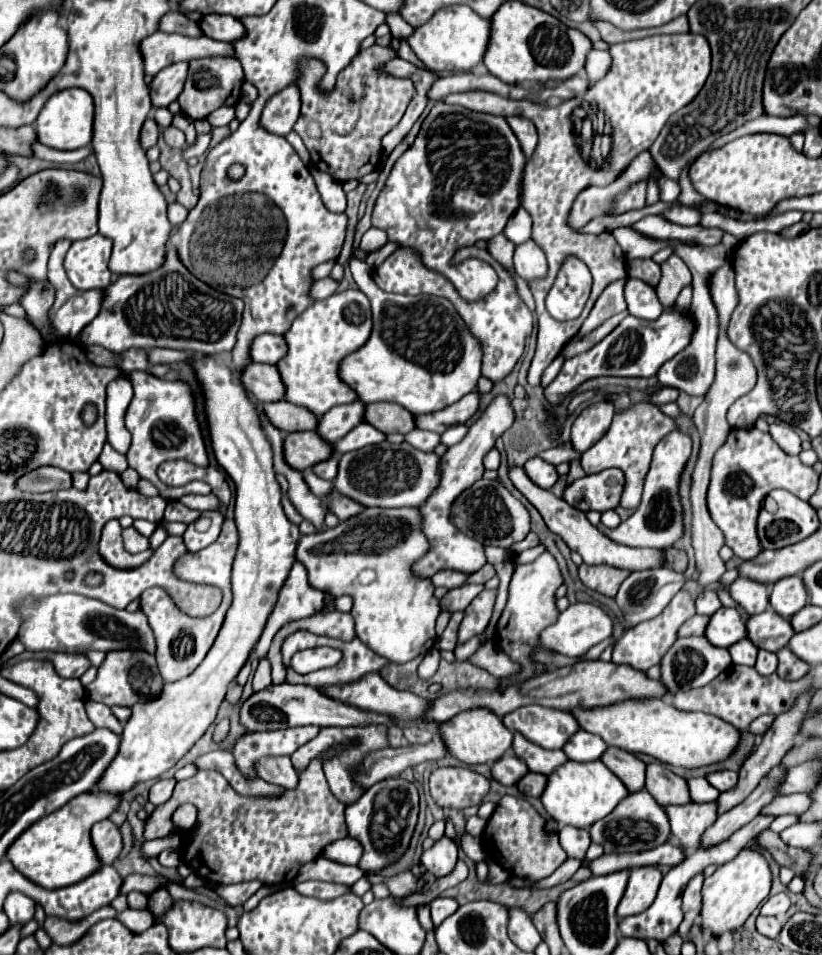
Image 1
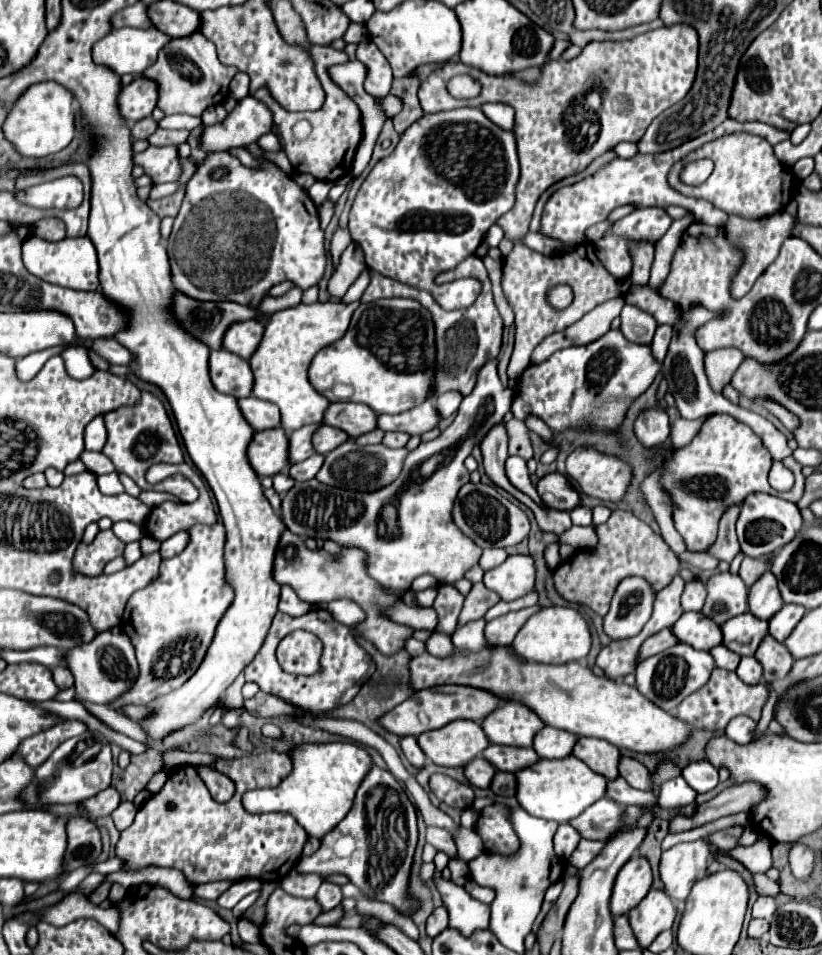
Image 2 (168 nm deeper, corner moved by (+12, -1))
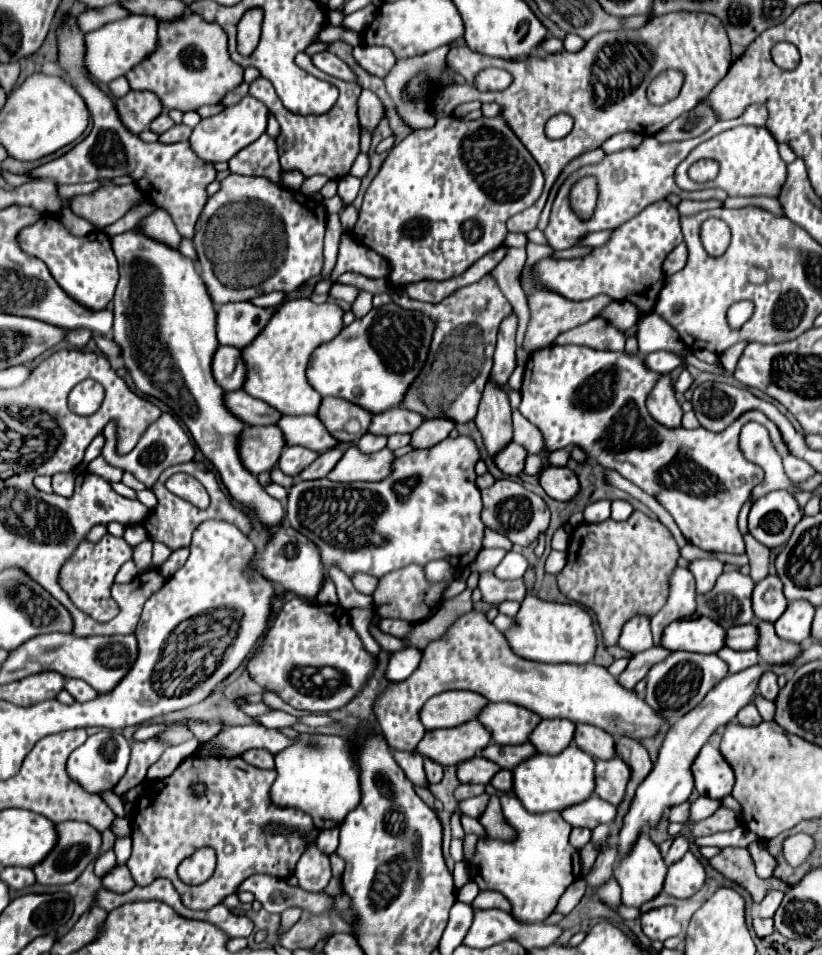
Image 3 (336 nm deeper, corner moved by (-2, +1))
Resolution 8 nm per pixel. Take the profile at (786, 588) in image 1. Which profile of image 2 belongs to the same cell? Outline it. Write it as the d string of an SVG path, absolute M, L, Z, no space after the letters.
M764 572L748 592L748 610L760 620L770 620L782 608L782 596L778 594L778 584L774 574Z

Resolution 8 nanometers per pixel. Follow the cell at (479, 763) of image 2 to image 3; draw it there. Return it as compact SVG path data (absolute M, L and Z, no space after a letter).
M474 756L472 760L466 760L458 766L458 780L464 784L490 784L498 770L498 764L486 760L484 756Z

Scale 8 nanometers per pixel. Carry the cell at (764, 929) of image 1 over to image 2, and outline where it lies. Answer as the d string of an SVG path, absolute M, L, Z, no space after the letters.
M752 920L750 926L748 926L748 936L750 938L760 938L766 930L768 930L768 922L766 920Z

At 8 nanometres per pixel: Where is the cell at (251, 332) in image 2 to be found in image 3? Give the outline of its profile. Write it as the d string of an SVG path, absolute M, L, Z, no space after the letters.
M252 302L224 304L218 310L218 322L216 322L218 342L242 350L244 346L252 344L252 340L264 330L268 318L274 316L276 308L280 306L282 304L272 308L258 308Z

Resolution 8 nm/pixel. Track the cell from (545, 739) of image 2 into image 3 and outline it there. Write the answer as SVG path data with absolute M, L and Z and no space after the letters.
M556 718L556 720L542 720L536 730L530 734L530 742L542 754L558 754L574 740L574 728L570 720Z

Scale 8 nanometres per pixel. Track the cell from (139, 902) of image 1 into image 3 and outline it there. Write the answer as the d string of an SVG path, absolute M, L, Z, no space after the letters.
M116 866L110 874L106 874L102 878L102 884L104 884L106 890L116 892L116 894L124 894L124 892L134 888L134 880L132 880L132 876L130 876L126 866Z

